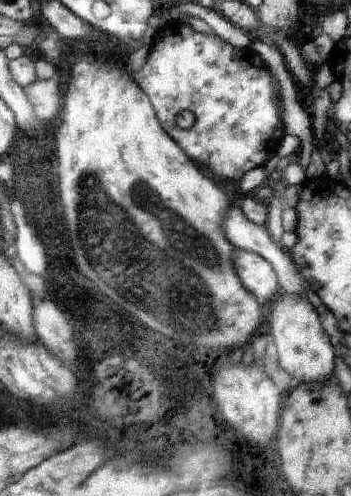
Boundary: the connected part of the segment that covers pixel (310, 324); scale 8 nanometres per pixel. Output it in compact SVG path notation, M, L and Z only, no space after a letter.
M284 291L271 307L270 334L278 352L278 362L294 376L294 383L324 383L332 378L334 348L324 332L319 312L304 294Z

